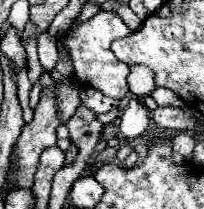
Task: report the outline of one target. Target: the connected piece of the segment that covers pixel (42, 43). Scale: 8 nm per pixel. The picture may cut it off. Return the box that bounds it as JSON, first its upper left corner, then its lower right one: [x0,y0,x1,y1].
[37,32,59,72]

